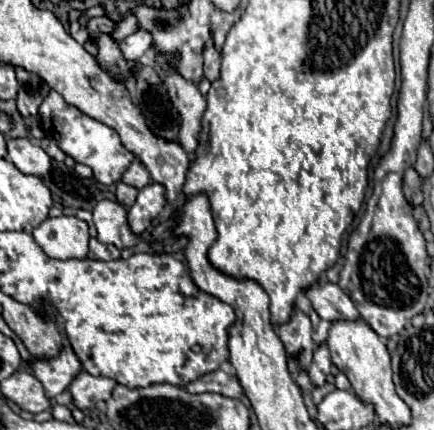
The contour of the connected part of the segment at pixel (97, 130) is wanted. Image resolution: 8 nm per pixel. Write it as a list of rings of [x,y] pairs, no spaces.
[[[51,92],[47,96],[47,100],[43,100],[43,104],[39,106],[39,118],[41,118],[41,128],[45,132],[45,136],[53,138],[57,142],[57,146],[69,154],[75,162],[87,164],[93,170],[93,176],[97,182],[111,186],[113,182],[121,180],[121,174],[127,170],[127,166],[131,164],[131,160],[135,158],[119,140],[119,134],[105,126],[103,122],[97,122],[89,116],[85,116],[79,108],[69,106],[63,96],[59,96],[57,92]]]

